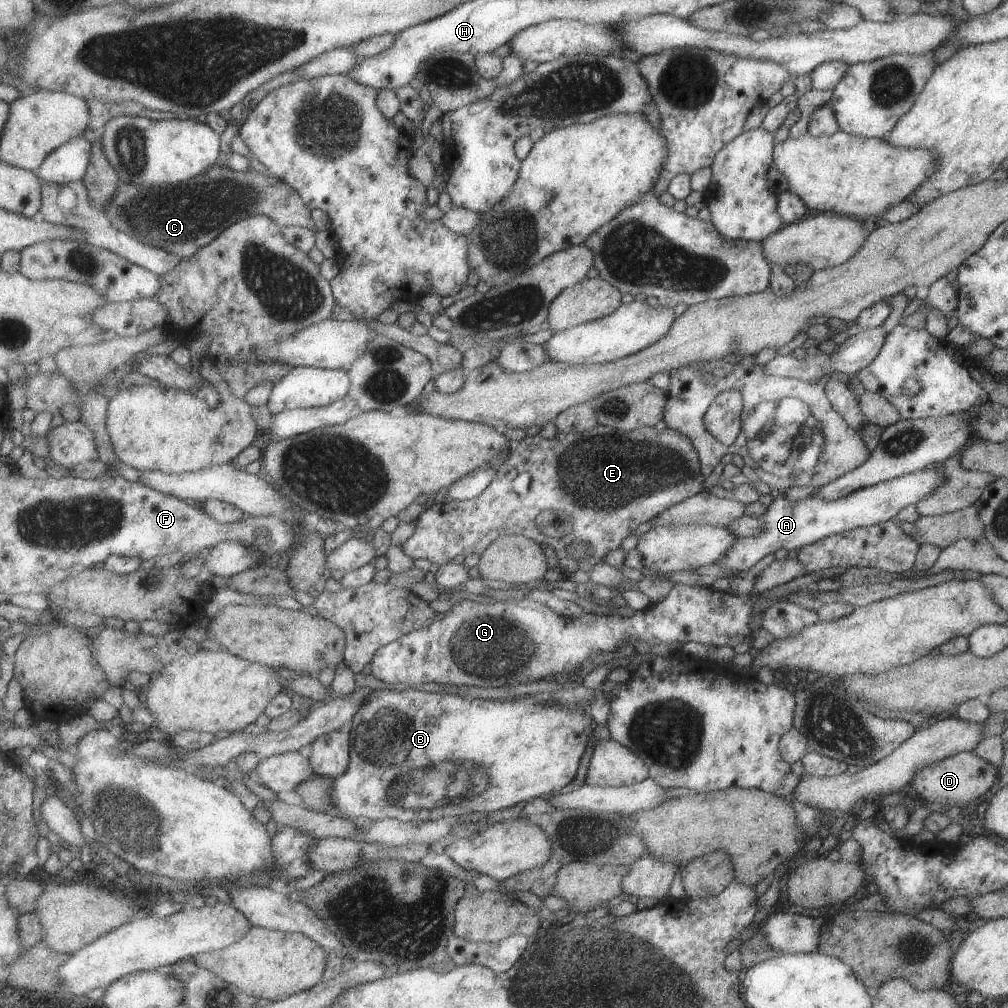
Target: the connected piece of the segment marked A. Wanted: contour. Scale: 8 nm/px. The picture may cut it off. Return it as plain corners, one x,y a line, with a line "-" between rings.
923,468
878,484
855,490
835,501
823,501
818,497
807,497
792,502
780,496
773,499
766,512
760,516
762,532
757,537
737,537
727,553
717,562
733,574
747,571
764,556
778,549
799,550
803,546
822,540
824,537
848,532
858,527
869,527
894,520
899,510
915,505
920,499
934,492
945,480
944,470

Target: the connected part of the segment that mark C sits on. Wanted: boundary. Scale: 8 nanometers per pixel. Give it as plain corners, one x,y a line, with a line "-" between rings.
217,164
208,172
195,176
188,182
172,185
169,188
139,188
137,184
120,182
115,198
104,209
109,215
113,226
135,238
137,242
162,248
177,254
182,259
189,258
204,249
213,240
249,216
269,216
280,227
301,226
314,231
315,246
322,250
329,260
337,260
341,251
339,240
332,234
331,229
319,230
311,209
306,201
286,181
263,176
250,168
248,172
235,172
227,166

